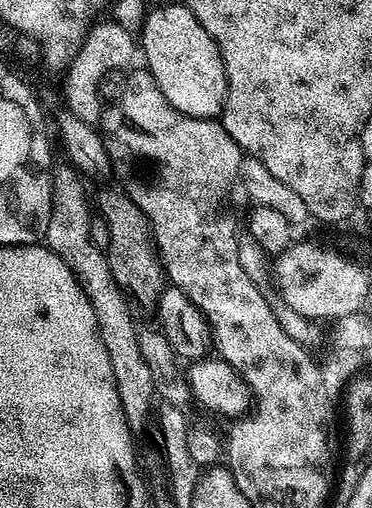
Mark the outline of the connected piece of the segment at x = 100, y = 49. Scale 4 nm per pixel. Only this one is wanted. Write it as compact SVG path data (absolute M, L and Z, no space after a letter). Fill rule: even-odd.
M115 22L108 24L93 23L89 27L88 35L84 37L82 46L76 52L71 64L67 65L62 83L62 97L68 108L82 118L83 122L96 126L102 120L102 103L100 104L100 83L107 72L115 68L124 68L132 60L132 55L137 55L138 44L130 33Z

